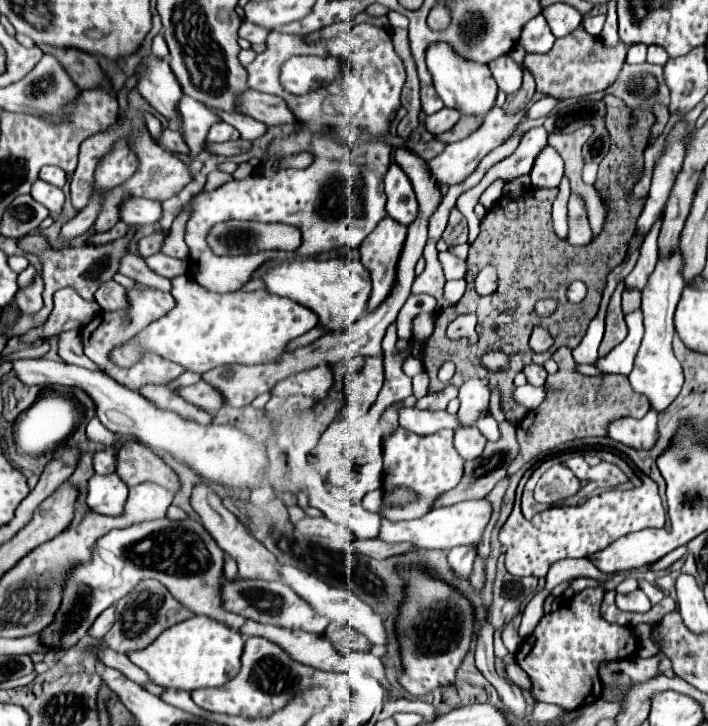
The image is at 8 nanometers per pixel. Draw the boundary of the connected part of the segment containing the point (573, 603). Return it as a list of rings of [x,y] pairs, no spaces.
[[[585,588],[569,600],[561,602],[557,612],[541,618],[531,642],[521,642],[515,652],[515,660],[531,678],[531,692],[535,700],[553,702],[561,708],[581,708],[599,700],[599,662],[613,658],[625,660],[639,648],[639,640],[631,626],[609,624],[601,618],[599,606],[603,602],[605,588]]]

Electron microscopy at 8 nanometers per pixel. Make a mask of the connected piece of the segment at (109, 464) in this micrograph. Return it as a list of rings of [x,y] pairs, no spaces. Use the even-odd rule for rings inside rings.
[[[101,450],[93,456],[95,474],[113,474],[115,472],[115,450]]]

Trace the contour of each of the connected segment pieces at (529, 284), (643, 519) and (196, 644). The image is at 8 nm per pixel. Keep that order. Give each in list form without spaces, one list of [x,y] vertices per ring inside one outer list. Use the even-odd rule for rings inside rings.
[[[605,94],[605,96],[603,96],[603,102],[605,102],[605,106],[607,106],[607,112],[605,112],[603,120],[605,120],[605,128],[607,128],[609,140],[611,140],[609,154],[607,154],[607,156],[603,158],[603,162],[599,164],[599,172],[597,172],[597,184],[605,184],[605,188],[601,188],[601,196],[603,196],[605,208],[607,208],[607,216],[605,216],[603,230],[601,230],[589,244],[585,244],[585,246],[573,246],[573,244],[569,244],[567,240],[561,240],[561,238],[555,234],[553,222],[551,222],[551,204],[553,204],[553,200],[555,200],[555,196],[557,196],[557,188],[541,188],[541,190],[529,188],[529,190],[525,190],[523,196],[517,198],[517,200],[505,200],[505,198],[501,198],[501,202],[497,202],[497,204],[491,208],[491,212],[481,220],[481,232],[479,232],[479,236],[475,238],[475,242],[469,246],[467,274],[465,274],[467,290],[465,290],[463,298],[461,298],[457,304],[435,312],[435,330],[433,330],[433,334],[425,340],[425,346],[423,346],[423,368],[425,368],[425,372],[429,374],[429,392],[439,392],[439,390],[443,390],[447,384],[459,388],[463,382],[467,382],[467,380],[471,380],[471,378],[485,378],[485,376],[489,376],[489,374],[481,368],[479,360],[481,360],[481,356],[483,356],[489,348],[501,348],[503,352],[509,352],[511,362],[509,362],[507,372],[501,374],[501,386],[489,386],[489,388],[499,388],[503,412],[505,412],[505,416],[507,416],[507,420],[509,420],[511,424],[517,424],[529,410],[513,400],[513,392],[515,392],[513,378],[515,378],[515,374],[521,372],[521,368],[527,366],[527,364],[533,364],[533,362],[535,362],[535,364],[543,364],[545,360],[551,358],[553,350],[557,350],[559,346],[575,348],[575,346],[579,346],[579,342],[583,340],[589,322],[595,318],[595,314],[597,314],[597,310],[599,310],[599,302],[601,302],[601,294],[603,294],[603,290],[605,290],[607,276],[609,276],[609,272],[611,272],[615,266],[619,266],[619,264],[623,262],[623,258],[625,258],[625,254],[627,254],[627,246],[629,246],[631,238],[635,236],[635,222],[637,222],[637,218],[639,218],[639,214],[641,214],[641,210],[643,210],[645,198],[635,198],[635,196],[633,196],[633,186],[635,186],[635,184],[641,180],[641,176],[643,176],[643,150],[647,148],[647,142],[649,142],[649,136],[651,136],[651,128],[653,128],[655,120],[657,120],[653,114],[635,114],[633,110],[627,108],[627,104],[625,104],[623,100],[619,100],[619,98],[611,96],[611,94]],[[487,264],[495,266],[497,276],[499,276],[499,286],[497,286],[497,290],[495,290],[493,294],[489,294],[489,296],[479,296],[477,290],[475,290],[475,276],[477,276],[479,270],[481,270],[483,266],[487,266]],[[573,280],[581,280],[581,282],[585,282],[585,286],[587,286],[587,296],[585,296],[585,300],[579,302],[579,304],[573,304],[573,302],[569,302],[569,298],[567,298],[567,288],[569,288],[569,284],[571,284]],[[543,298],[553,298],[553,300],[557,300],[557,310],[555,310],[551,316],[547,316],[547,318],[541,318],[541,316],[537,316],[537,312],[535,312],[535,304],[537,304],[539,300],[543,300]],[[467,312],[473,312],[473,314],[477,314],[477,318],[479,318],[479,320],[477,320],[479,340],[477,340],[475,344],[471,344],[467,338],[463,338],[463,340],[449,340],[449,338],[445,336],[447,324],[449,324],[453,318],[457,318],[459,314],[467,314]],[[535,326],[545,328],[545,330],[553,336],[553,340],[555,340],[553,348],[549,348],[547,352],[541,352],[541,354],[539,354],[539,352],[533,352],[531,346],[529,346],[529,336],[531,336],[531,332],[533,332]],[[447,360],[455,362],[457,372],[455,372],[455,376],[453,376],[447,384],[443,384],[443,382],[437,380],[437,372],[439,372],[441,364],[447,362]]]
[[[645,474],[641,476],[641,480],[643,480],[643,486],[639,486],[639,488],[631,488],[631,490],[609,490],[609,492],[603,492],[603,494],[597,494],[597,496],[589,498],[587,502],[583,502],[579,506],[555,506],[555,508],[549,508],[545,512],[535,514],[533,520],[525,520],[523,518],[523,514],[519,510],[519,498],[517,498],[511,516],[501,526],[501,532],[499,532],[499,540],[507,548],[505,550],[507,570],[509,572],[515,572],[517,576],[545,578],[547,576],[547,570],[551,568],[551,564],[557,562],[557,560],[561,560],[561,558],[593,556],[595,552],[599,552],[599,550],[607,548],[609,544],[613,544],[623,534],[629,534],[629,532],[635,532],[635,530],[643,530],[643,528],[663,528],[665,526],[665,510],[661,506],[659,488]]]
[[[191,616],[189,620],[167,628],[145,650],[131,652],[129,658],[135,666],[145,670],[155,684],[163,688],[193,692],[197,688],[223,686],[235,678],[241,670],[243,648],[245,640],[239,630],[209,616]]]

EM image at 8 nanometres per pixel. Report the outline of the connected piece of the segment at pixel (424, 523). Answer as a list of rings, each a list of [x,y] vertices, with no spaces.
[[[467,500],[467,502],[459,502],[455,506],[435,508],[415,520],[393,522],[393,520],[381,516],[381,526],[379,526],[377,538],[383,542],[411,542],[417,548],[441,548],[441,550],[449,552],[453,546],[479,544],[483,528],[489,522],[489,516],[491,516],[491,504],[487,500]]]

